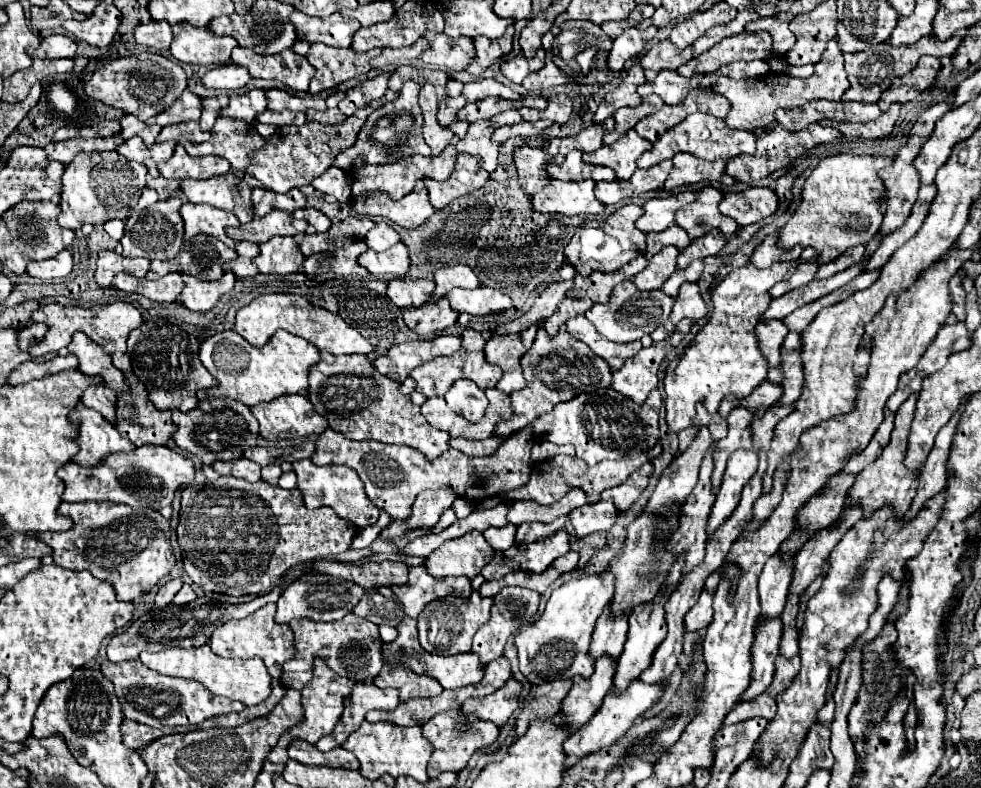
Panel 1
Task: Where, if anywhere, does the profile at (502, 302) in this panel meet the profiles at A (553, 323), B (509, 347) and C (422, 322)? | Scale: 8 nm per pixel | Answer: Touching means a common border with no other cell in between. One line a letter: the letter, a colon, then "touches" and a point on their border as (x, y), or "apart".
A: apart
B: apart
C: touches (450, 306)

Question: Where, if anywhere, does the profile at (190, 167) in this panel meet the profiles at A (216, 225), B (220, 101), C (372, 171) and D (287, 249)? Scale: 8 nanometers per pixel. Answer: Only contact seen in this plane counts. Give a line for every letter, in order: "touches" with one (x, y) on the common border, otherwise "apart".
A: apart
B: apart
C: apart
D: apart

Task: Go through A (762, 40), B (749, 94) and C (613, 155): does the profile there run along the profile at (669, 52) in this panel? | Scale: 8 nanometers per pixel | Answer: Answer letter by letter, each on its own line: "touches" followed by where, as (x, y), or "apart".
A: touches (686, 62)
B: apart
C: apart

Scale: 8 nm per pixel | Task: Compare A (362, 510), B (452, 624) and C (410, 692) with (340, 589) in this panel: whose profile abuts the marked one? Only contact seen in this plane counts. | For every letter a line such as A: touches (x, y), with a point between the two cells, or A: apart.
A: apart
B: apart
C: apart

